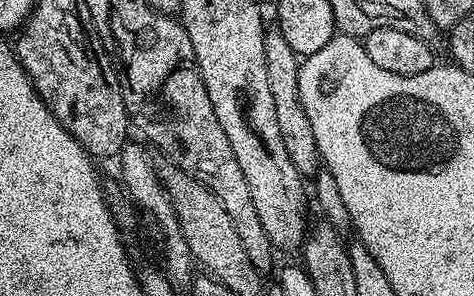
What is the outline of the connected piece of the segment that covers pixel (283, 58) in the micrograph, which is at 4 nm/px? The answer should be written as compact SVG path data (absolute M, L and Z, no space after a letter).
M276 27L270 28L265 34L265 58L267 59L267 87L271 87L271 100L275 103L275 119L279 123L279 136L283 139L283 147L287 147L287 156L291 158L291 163L295 163L295 171L299 171L302 178L313 179L323 168L323 162L319 147L315 143L315 133L311 131L311 121L307 119L307 111L299 95L302 62L297 53L291 51L287 39L283 39L283 35Z

